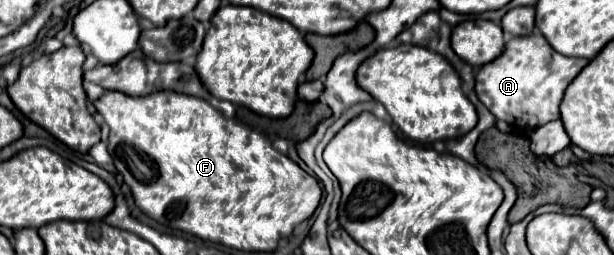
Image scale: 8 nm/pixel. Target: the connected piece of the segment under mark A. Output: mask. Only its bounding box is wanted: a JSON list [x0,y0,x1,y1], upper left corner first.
[475,32,589,128]

